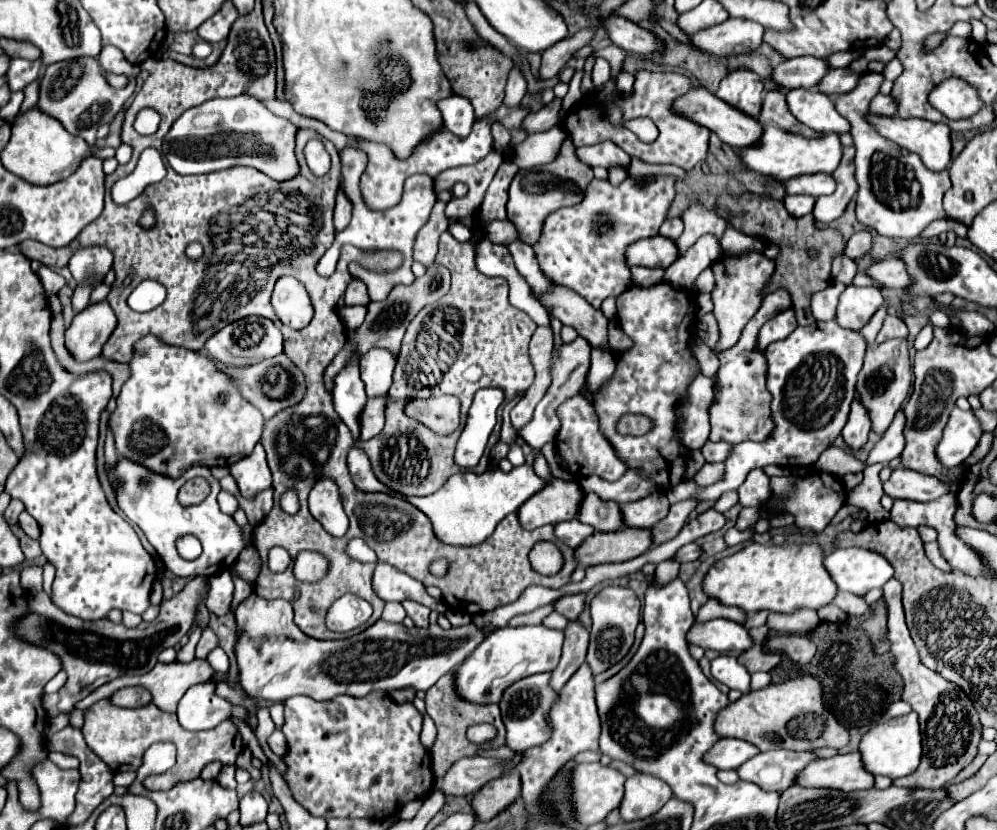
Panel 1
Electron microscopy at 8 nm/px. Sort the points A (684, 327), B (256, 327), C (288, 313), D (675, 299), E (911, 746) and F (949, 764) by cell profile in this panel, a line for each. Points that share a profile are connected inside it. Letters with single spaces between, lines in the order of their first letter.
A D
B
C
E
F

